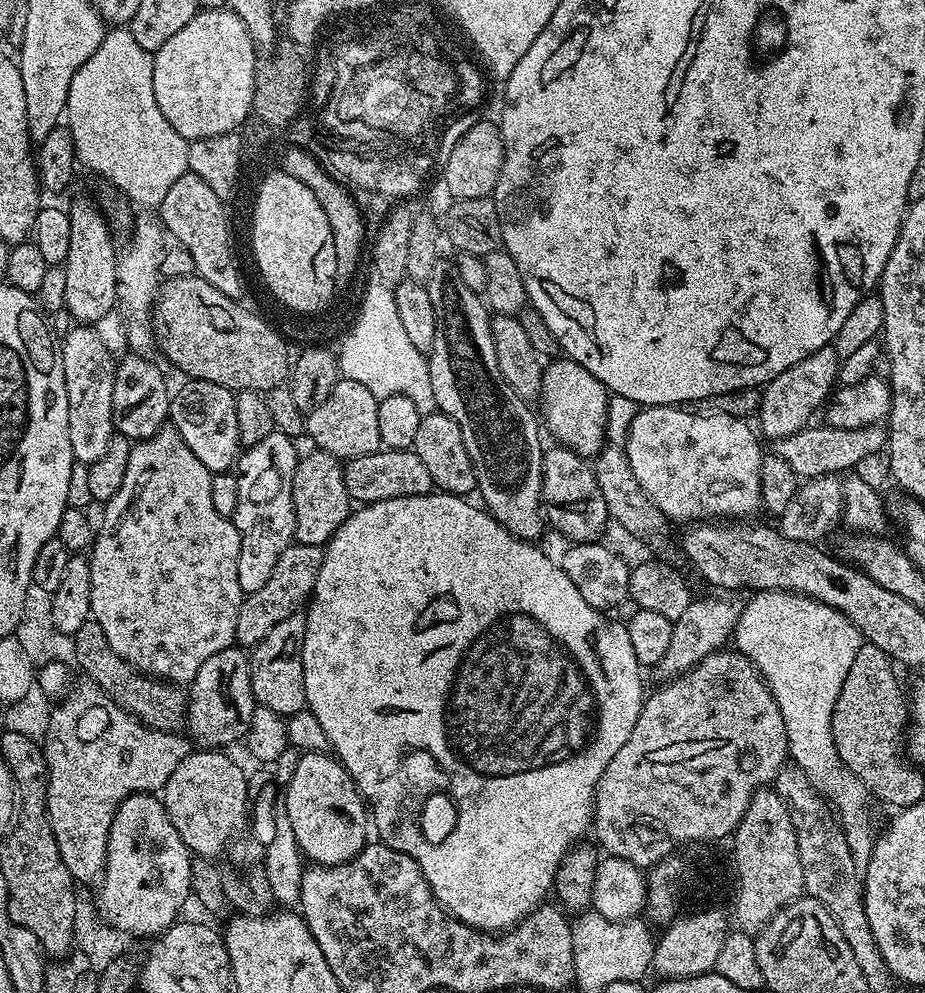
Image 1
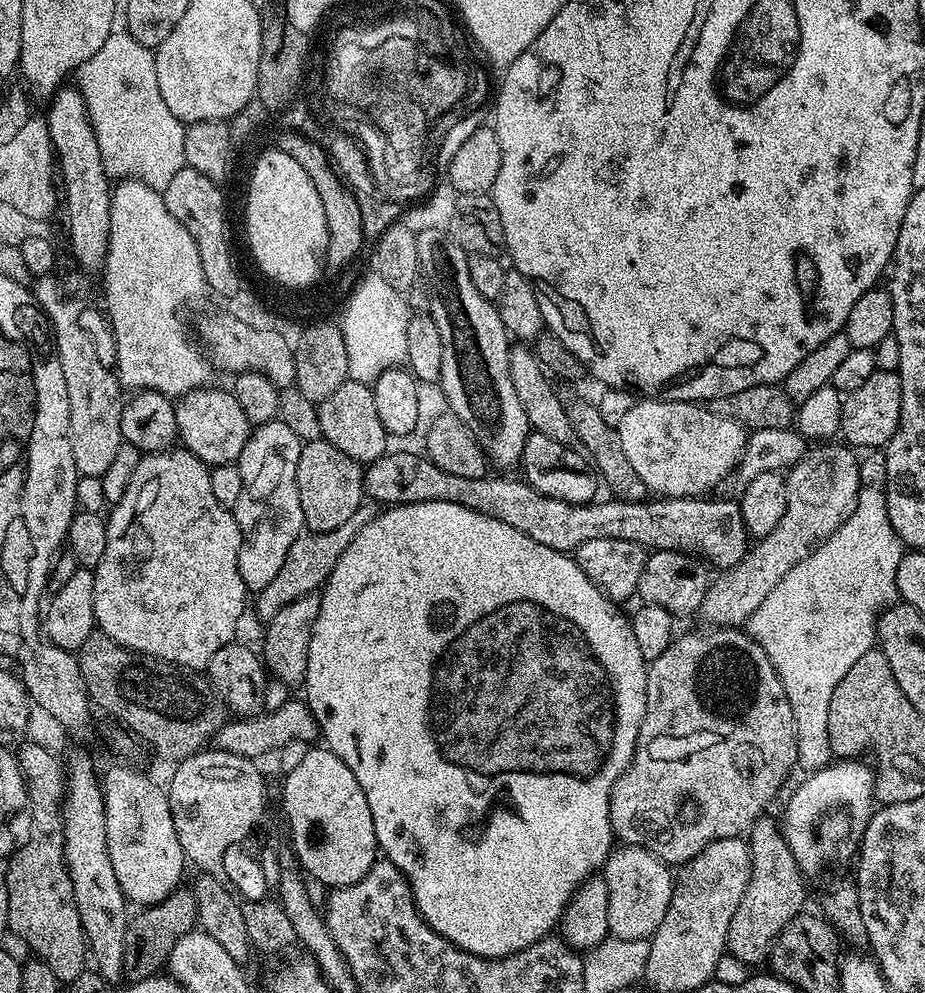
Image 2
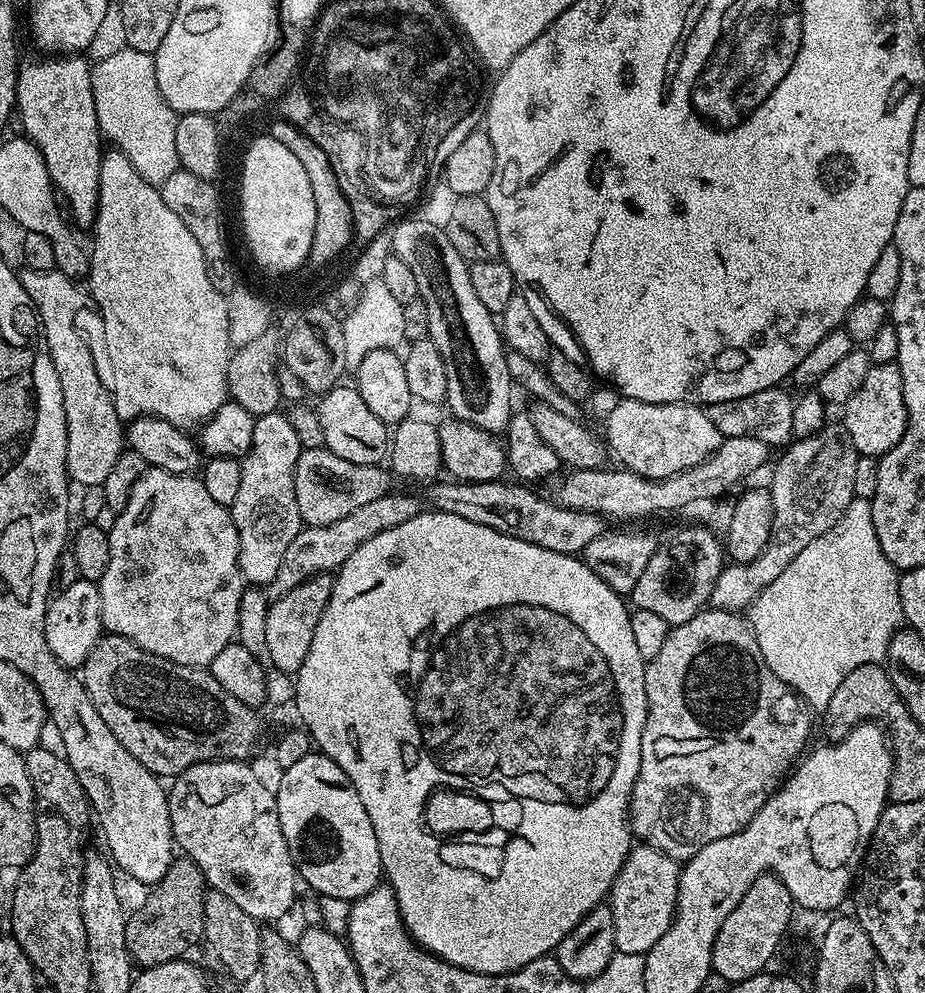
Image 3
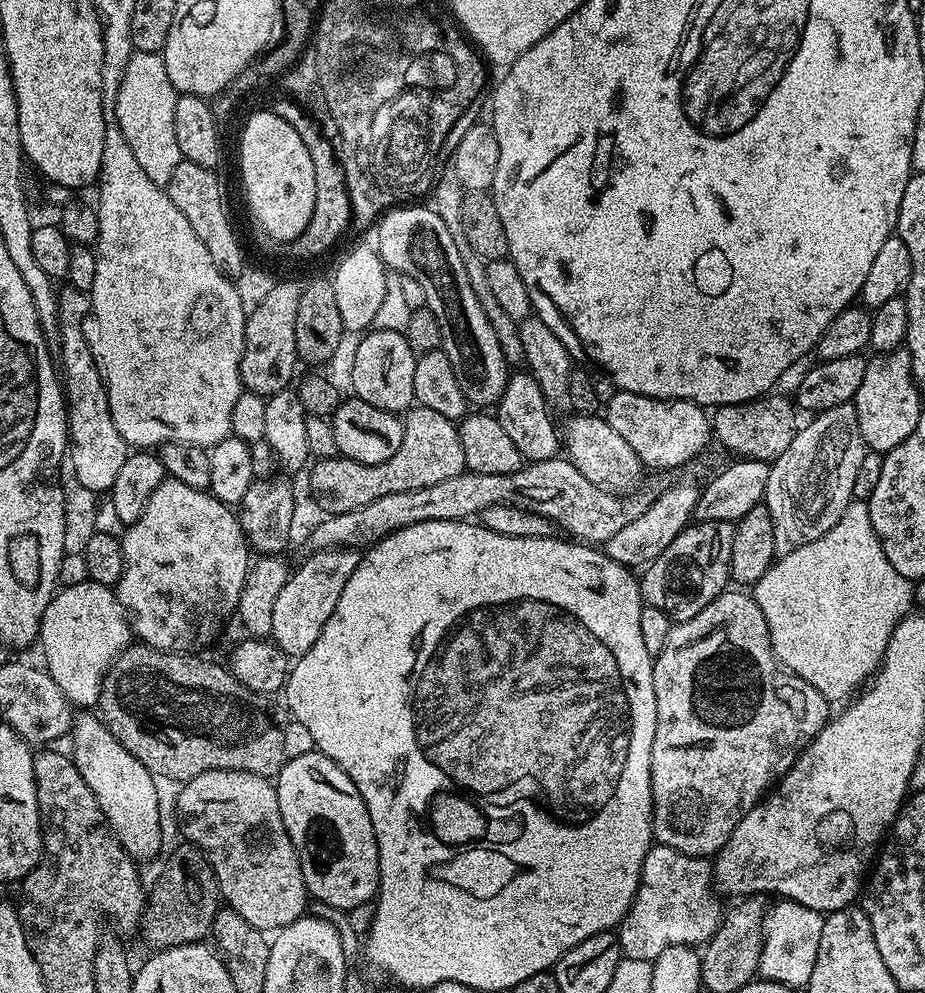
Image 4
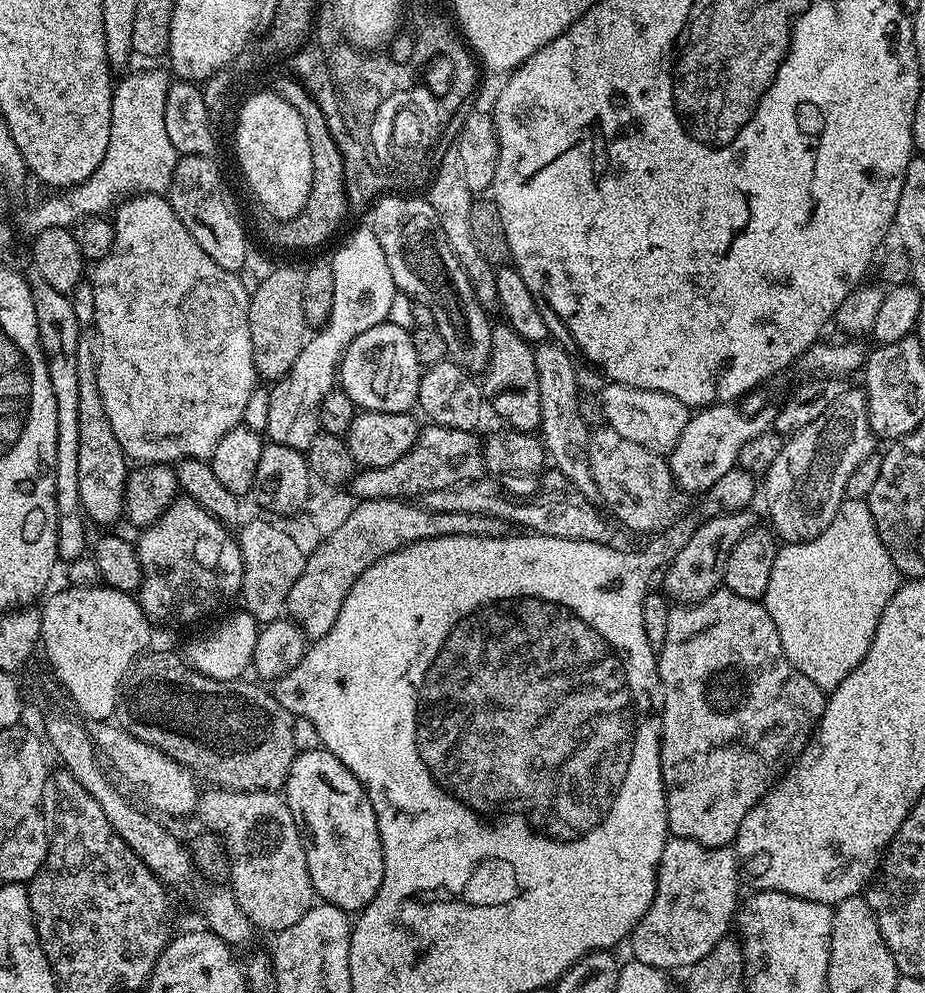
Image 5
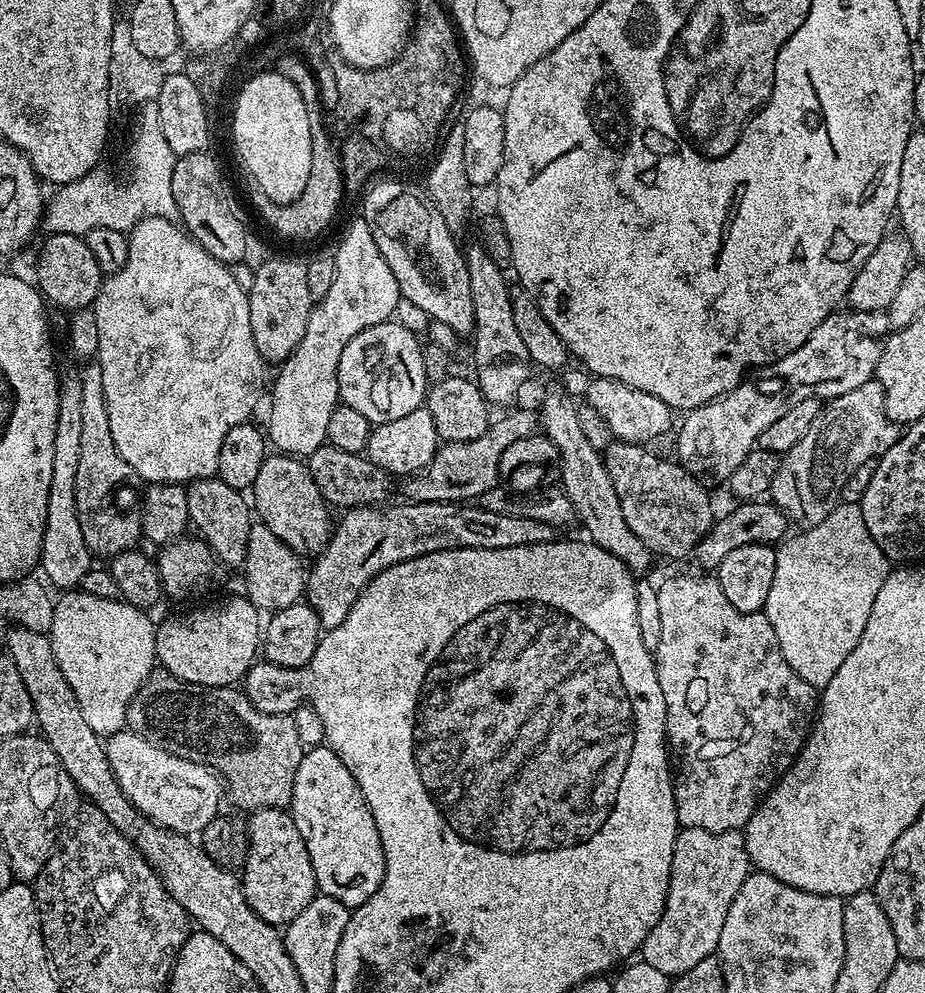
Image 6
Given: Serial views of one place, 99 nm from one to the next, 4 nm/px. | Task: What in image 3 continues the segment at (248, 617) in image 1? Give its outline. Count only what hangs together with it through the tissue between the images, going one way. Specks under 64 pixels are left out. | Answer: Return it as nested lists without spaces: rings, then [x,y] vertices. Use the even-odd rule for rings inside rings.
[[[385,494],[382,498],[374,498],[374,502],[366,502],[366,506],[358,506],[358,510],[346,514],[346,518],[338,518],[338,522],[330,526],[301,527],[294,542],[286,546],[286,554],[282,554],[282,566],[278,566],[278,574],[274,574],[266,586],[269,601],[282,598],[294,590],[294,586],[306,582],[311,576],[335,573],[346,562],[346,558],[350,558],[350,554],[362,546],[362,542],[374,538],[374,534],[382,530],[400,526],[402,522],[417,516],[421,510],[422,504],[412,496]]]

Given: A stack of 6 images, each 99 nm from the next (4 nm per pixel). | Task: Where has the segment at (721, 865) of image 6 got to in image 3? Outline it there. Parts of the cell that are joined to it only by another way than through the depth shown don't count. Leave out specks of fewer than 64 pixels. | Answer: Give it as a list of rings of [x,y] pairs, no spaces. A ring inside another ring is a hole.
[[[636,846],[627,857],[623,857],[620,869],[610,889],[610,907],[614,918],[614,942],[617,952],[638,954],[644,956],[666,934],[672,924],[672,917],[676,914],[676,899],[678,898],[678,882],[682,875],[682,868],[677,861],[671,860],[666,854],[647,846]]]

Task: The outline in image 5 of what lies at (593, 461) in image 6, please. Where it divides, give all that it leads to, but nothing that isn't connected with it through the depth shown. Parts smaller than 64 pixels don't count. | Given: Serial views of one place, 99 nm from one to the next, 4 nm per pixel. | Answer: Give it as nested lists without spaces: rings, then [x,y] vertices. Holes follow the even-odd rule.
[[[554,342],[537,345],[534,354],[539,392],[540,427],[538,432],[545,453],[555,471],[563,474],[582,495],[593,497],[597,491],[589,464],[588,450],[591,433],[578,410],[580,391],[577,386],[576,364],[571,360],[571,353]]]

